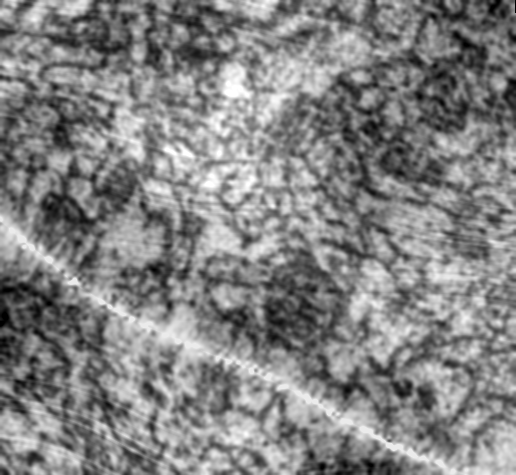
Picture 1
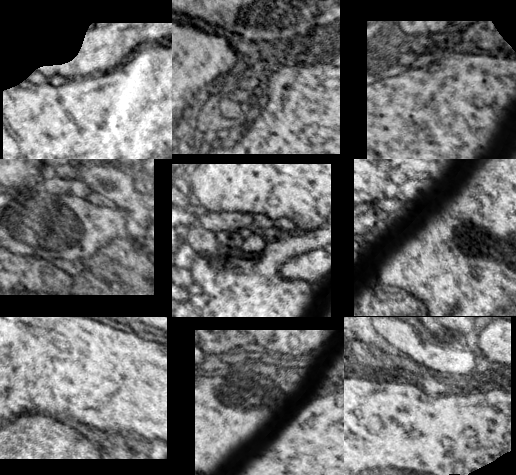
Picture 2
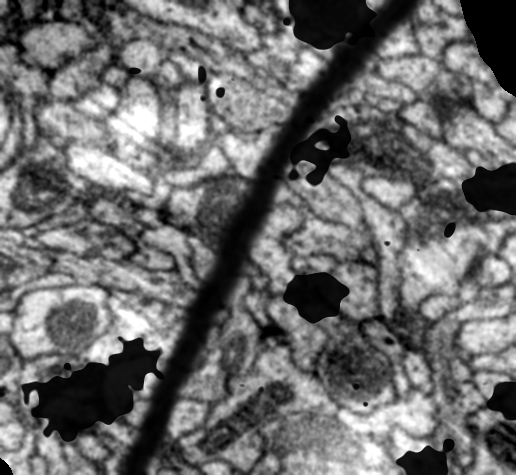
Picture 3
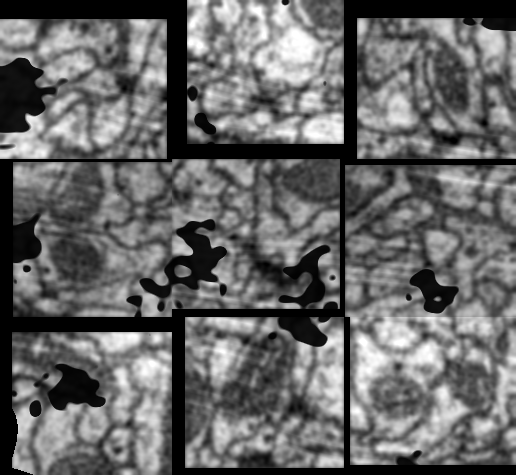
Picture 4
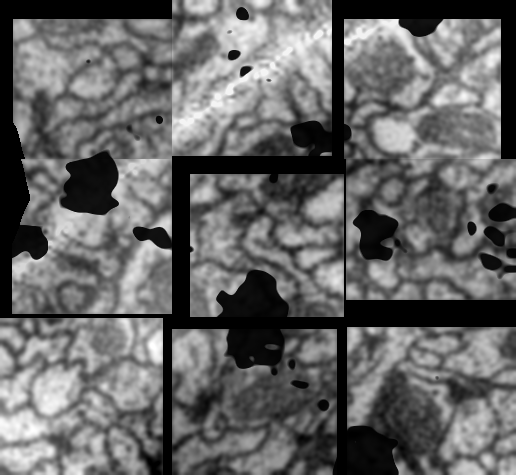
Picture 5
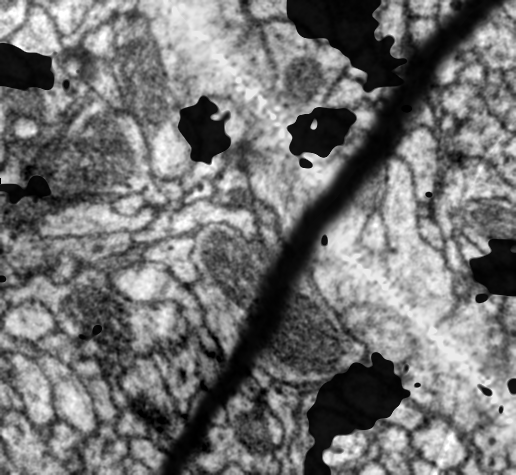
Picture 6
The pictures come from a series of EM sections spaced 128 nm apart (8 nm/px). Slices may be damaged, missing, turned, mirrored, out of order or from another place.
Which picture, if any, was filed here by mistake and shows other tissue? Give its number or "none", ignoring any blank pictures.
2

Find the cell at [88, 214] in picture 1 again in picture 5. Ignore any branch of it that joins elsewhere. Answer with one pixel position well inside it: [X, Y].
[273, 106]

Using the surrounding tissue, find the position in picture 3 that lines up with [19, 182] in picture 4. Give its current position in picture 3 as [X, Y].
[306, 452]

